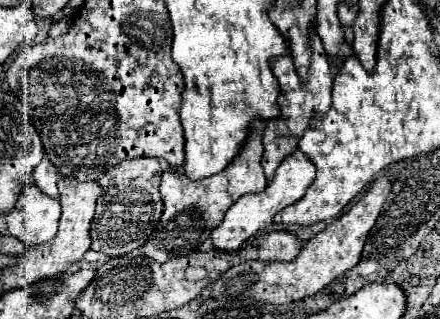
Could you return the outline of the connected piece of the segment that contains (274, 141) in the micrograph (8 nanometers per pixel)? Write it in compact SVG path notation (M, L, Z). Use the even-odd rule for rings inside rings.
M311 31L311 47L313 47L313 55L311 55L311 67L309 67L309 81L307 85L303 85L299 81L299 75L293 67L293 59L291 57L275 57L271 61L271 69L273 75L279 79L281 85L281 93L279 93L279 107L281 107L281 115L277 119L267 121L265 133L263 133L263 147L265 147L265 155L263 155L263 169L265 169L265 177L267 183L271 183L275 169L281 165L283 159L287 159L287 155L295 153L299 147L299 139L303 137L303 131L311 125L315 115L325 115L331 107L331 87L333 87L333 75L331 75L331 67L329 61L325 57L325 49L321 45L321 39L317 37L317 33Z

